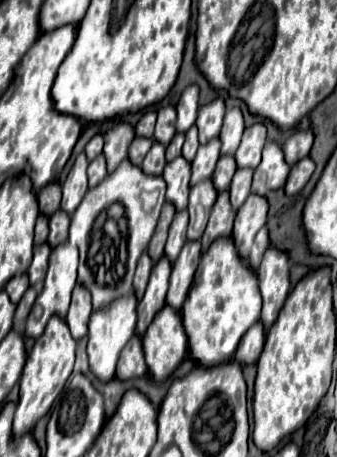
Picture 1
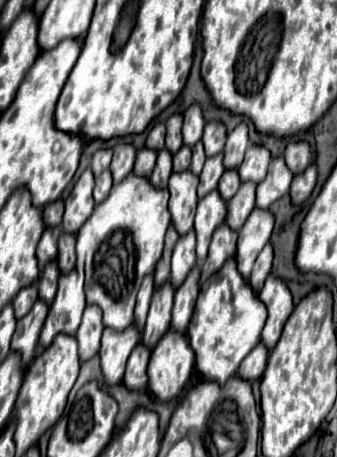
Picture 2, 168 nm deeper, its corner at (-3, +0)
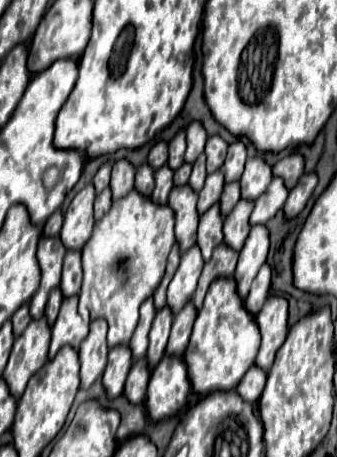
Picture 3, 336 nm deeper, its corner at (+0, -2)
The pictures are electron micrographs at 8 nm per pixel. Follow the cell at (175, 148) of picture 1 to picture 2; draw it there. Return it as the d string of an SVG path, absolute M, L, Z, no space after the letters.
M182 146L176 154L174 154L174 172L182 172L182 170L188 170L190 168L190 156L192 156L192 150Z

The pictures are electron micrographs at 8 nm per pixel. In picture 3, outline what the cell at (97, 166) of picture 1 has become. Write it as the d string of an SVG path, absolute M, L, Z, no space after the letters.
M105 188L105 190L95 198L95 220L103 218L103 214L107 214L109 208L111 208L111 190Z

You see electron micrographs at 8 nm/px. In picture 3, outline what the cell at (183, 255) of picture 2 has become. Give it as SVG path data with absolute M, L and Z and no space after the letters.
M193 246L181 256L181 264L167 290L167 304L173 314L177 314L193 298L201 270L203 270L201 250L199 246Z

